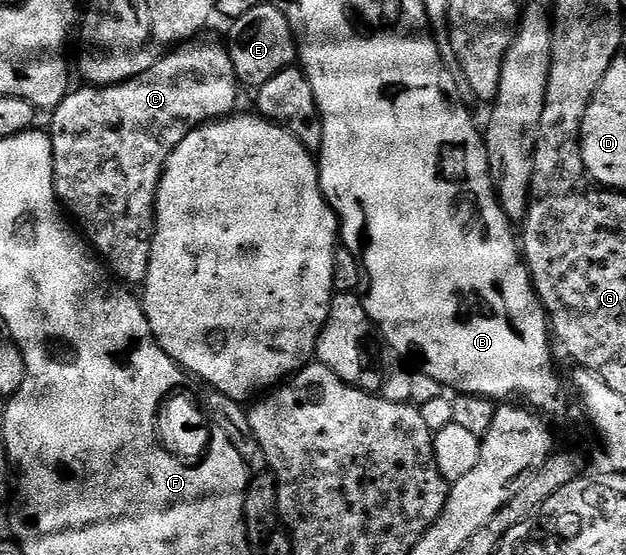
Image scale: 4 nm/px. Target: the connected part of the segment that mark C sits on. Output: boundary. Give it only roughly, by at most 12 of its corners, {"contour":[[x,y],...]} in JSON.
{"contour":[[196,38],[51,109],[52,185],[117,281],[143,285],[156,191],[237,111]]}

